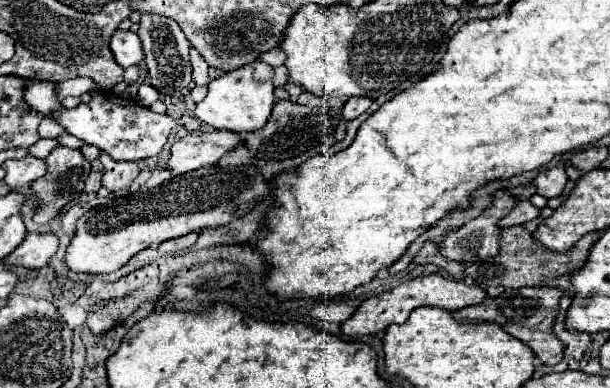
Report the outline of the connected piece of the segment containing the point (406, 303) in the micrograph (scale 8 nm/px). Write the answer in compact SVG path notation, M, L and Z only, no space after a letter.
M432 273L432 275L424 275L424 277L418 277L418 279L412 279L408 283L402 283L400 287L396 287L392 291L386 291L382 295L374 295L370 299L366 299L356 309L356 313L348 321L342 323L342 333L346 337L352 337L352 339L364 337L364 335L374 335L374 333L386 329L392 323L406 323L406 319L410 317L410 313L416 307L434 305L434 307L442 307L446 311L458 311L458 309L468 307L468 305L482 303L484 299L486 299L486 291L484 289L470 287L464 281L454 281L454 279L446 279L446 277L438 275L438 273Z

